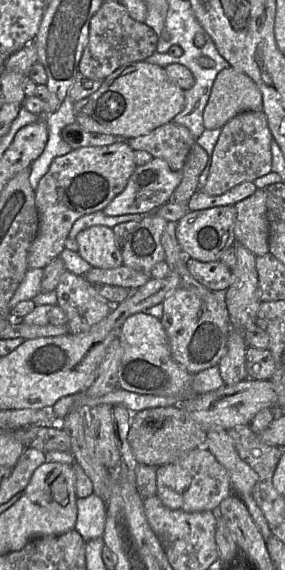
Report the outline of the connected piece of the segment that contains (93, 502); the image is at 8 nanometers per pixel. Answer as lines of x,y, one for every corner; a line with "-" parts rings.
96,495
85,498
77,498
77,518
74,530
84,540
84,543
93,539
99,539
104,532
106,520
106,505

